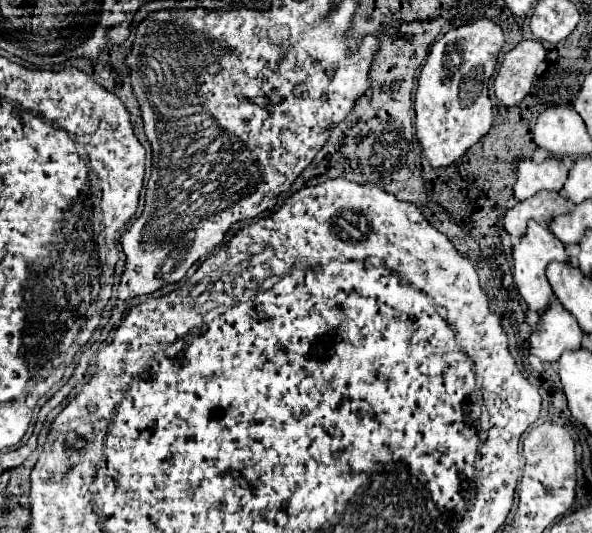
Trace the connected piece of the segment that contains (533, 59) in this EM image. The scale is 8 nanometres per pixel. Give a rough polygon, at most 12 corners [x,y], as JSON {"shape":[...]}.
{"shape":[[521,41],[495,75],[495,95],[517,105],[545,59],[539,41]]}

